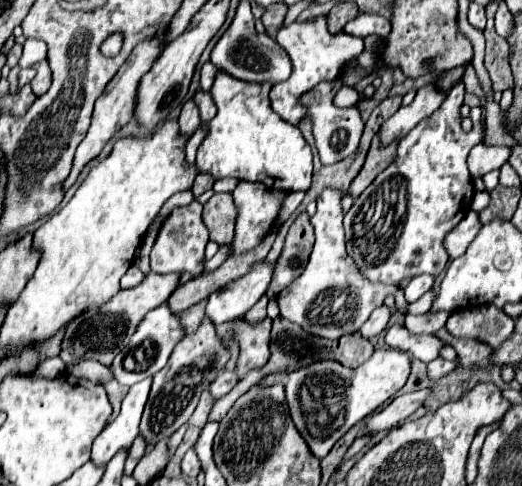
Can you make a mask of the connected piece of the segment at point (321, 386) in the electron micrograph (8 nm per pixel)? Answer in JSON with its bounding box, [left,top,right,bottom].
[286,349,412,459]

